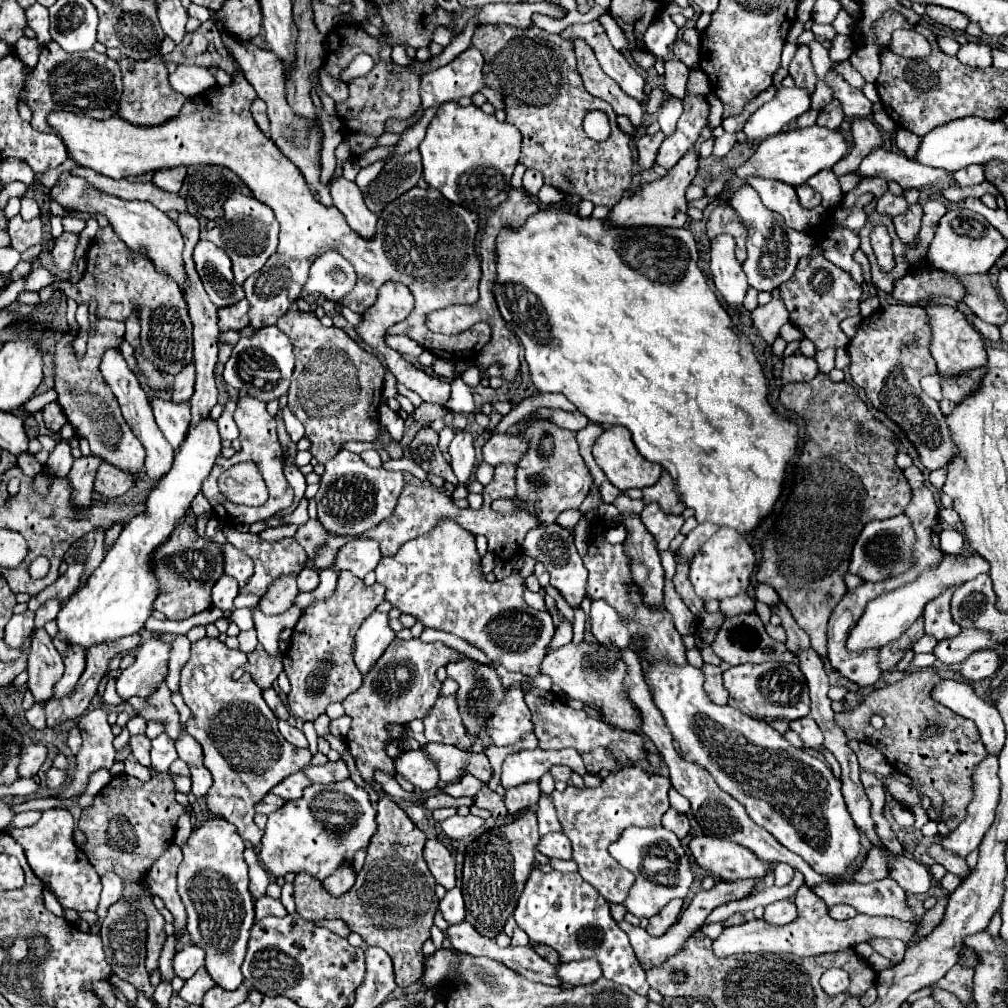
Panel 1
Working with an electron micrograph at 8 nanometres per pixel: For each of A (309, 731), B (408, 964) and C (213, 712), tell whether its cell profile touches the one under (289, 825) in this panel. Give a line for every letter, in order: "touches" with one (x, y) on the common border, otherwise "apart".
A: apart
B: touches (376, 826)
C: touches (261, 837)

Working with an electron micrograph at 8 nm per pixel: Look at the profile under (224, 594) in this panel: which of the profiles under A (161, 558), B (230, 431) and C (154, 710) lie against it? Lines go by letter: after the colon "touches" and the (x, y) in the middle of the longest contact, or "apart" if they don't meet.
A: touches (211, 589)
B: apart
C: apart

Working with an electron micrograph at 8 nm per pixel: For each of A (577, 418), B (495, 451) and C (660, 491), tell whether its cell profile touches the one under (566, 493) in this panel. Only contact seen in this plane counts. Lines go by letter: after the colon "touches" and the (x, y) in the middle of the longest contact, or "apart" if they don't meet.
A: touches (554, 422)
B: touches (525, 446)
C: apart

